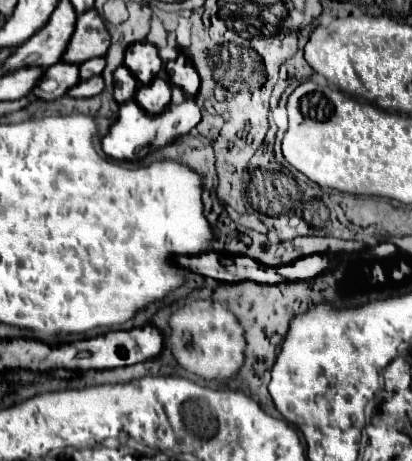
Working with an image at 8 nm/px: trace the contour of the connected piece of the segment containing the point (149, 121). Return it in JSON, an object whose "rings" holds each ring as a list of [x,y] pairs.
{"rings":[[[184,98],[182,104],[170,102],[164,108],[164,112],[160,112],[156,116],[146,114],[146,110],[142,110],[136,100],[128,100],[120,106],[118,120],[110,128],[108,136],[104,136],[102,148],[114,160],[142,160],[152,148],[166,146],[166,144],[174,142],[182,134],[188,134],[198,122],[200,122],[200,108],[194,98]]]}

